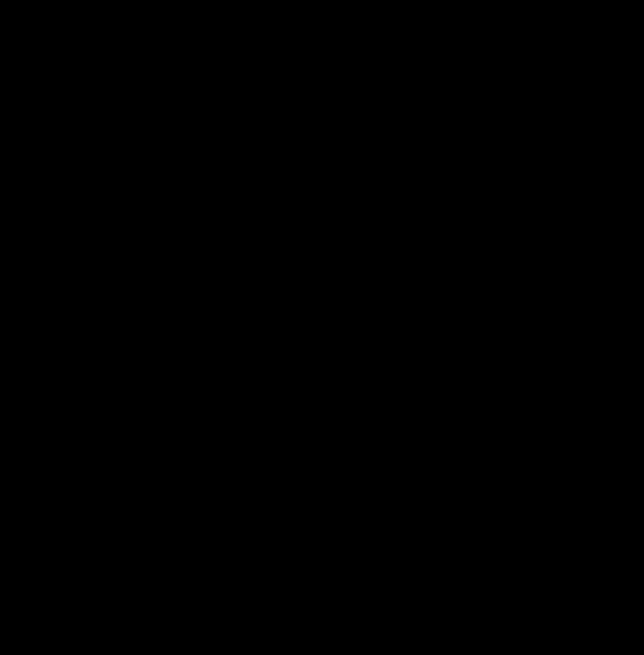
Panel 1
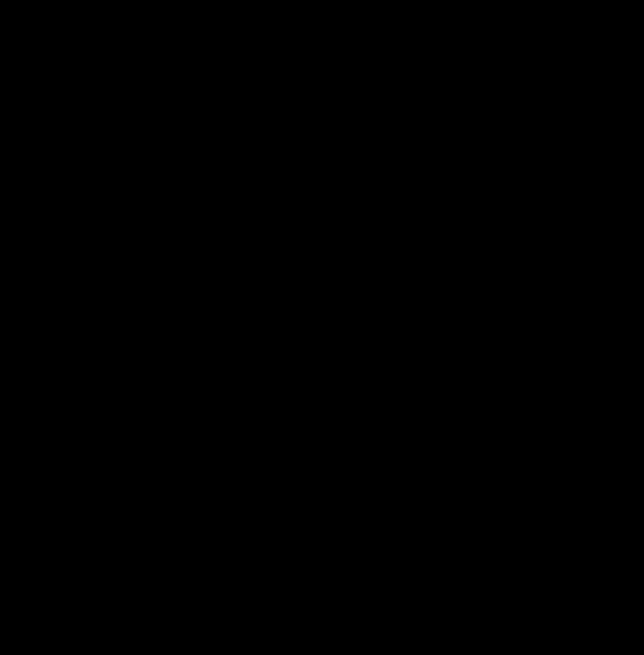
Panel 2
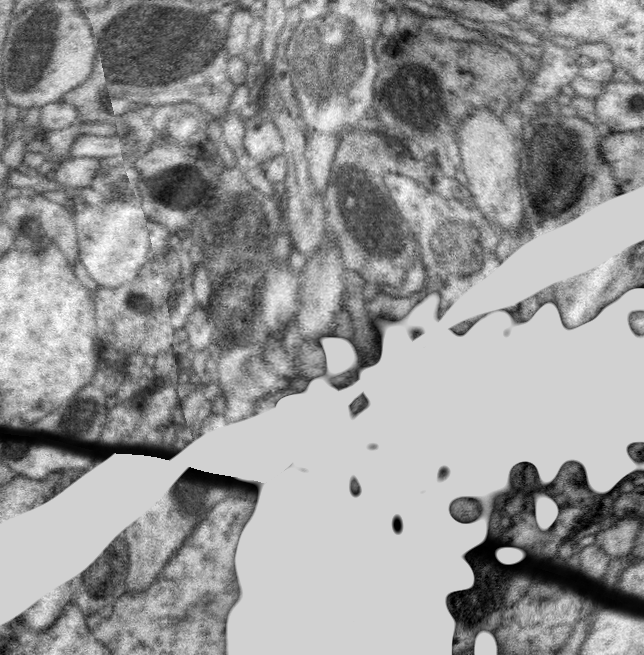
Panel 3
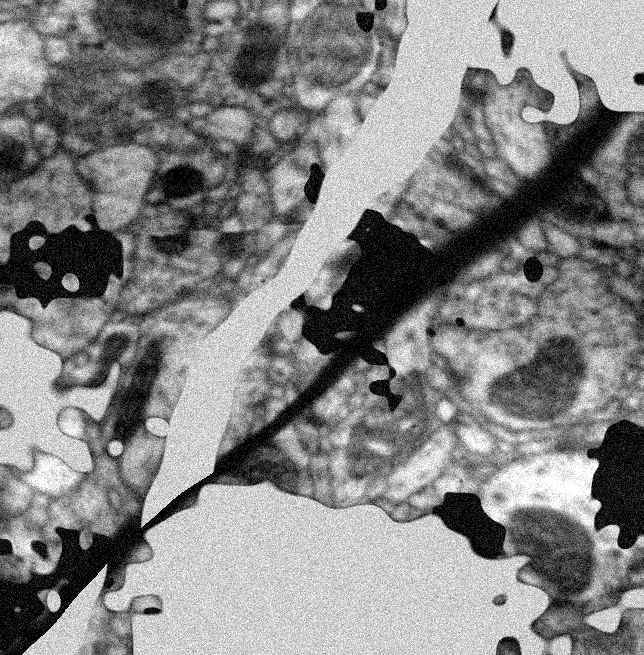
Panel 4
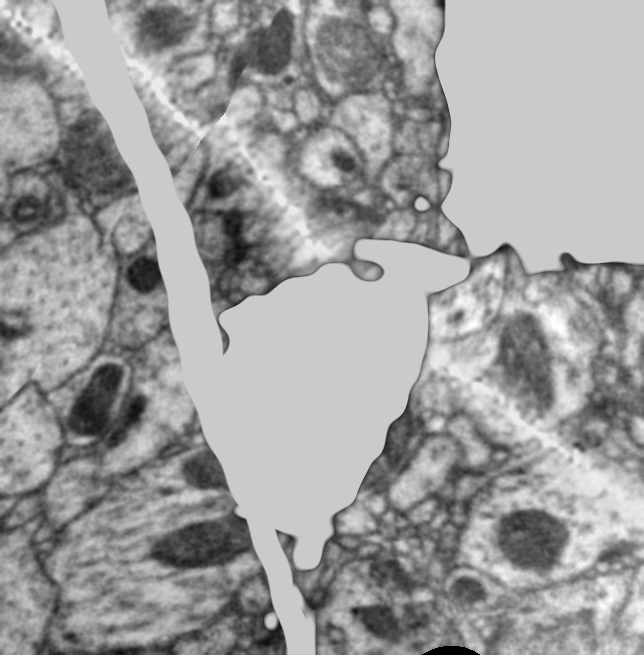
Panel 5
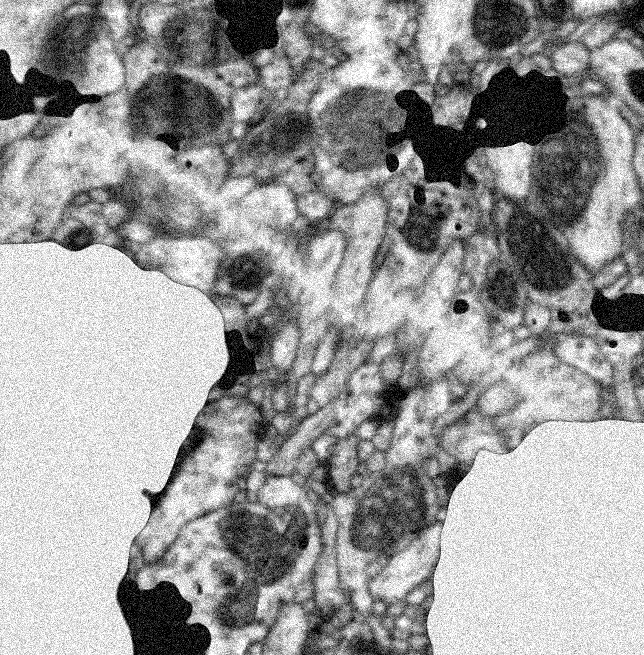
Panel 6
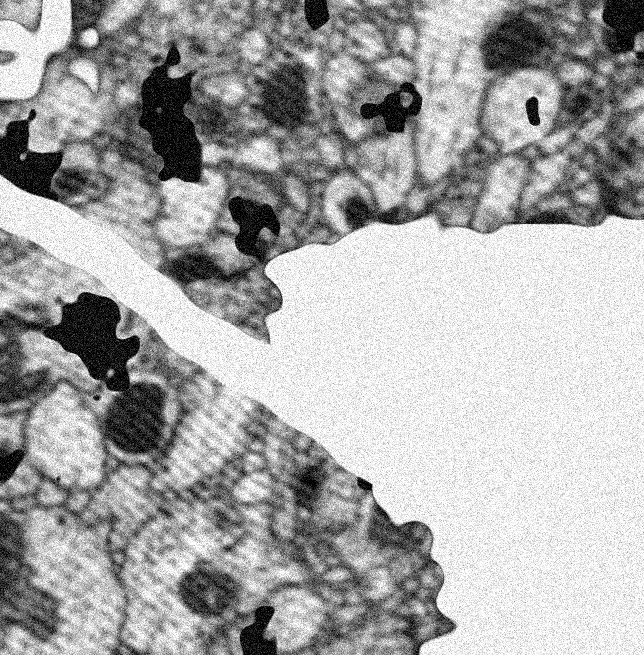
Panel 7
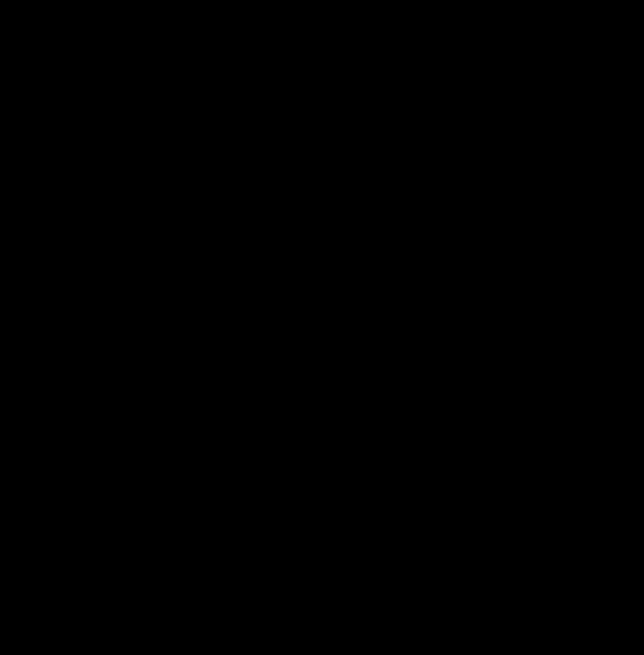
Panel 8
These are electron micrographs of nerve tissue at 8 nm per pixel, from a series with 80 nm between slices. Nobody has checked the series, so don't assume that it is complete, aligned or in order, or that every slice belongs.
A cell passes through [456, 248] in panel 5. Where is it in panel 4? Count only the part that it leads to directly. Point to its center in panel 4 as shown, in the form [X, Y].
[370, 444]

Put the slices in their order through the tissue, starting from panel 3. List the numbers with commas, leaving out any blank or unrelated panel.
3, 6, 4, 5, 7

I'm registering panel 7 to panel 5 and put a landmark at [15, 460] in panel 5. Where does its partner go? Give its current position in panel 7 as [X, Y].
[68, 459]

